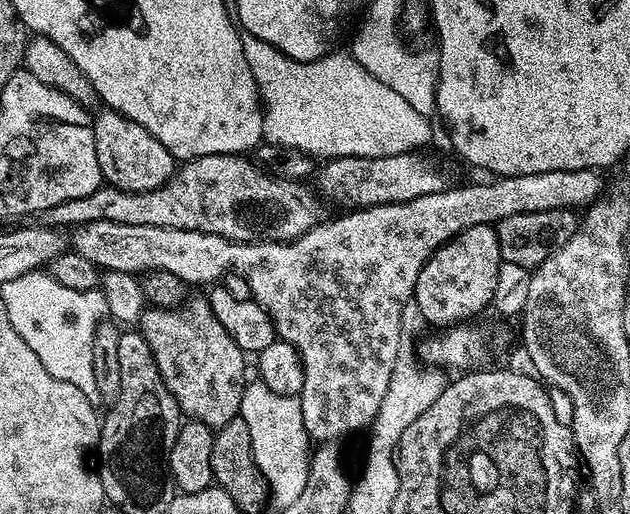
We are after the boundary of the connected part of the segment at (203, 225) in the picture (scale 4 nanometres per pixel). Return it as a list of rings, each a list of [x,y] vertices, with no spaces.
[[[214,154],[193,158],[184,161],[166,184],[149,192],[129,192],[103,184],[89,196],[70,198],[68,202],[38,211],[34,215],[33,222],[36,226],[74,228],[83,226],[86,222],[105,220],[117,224],[141,224],[142,226],[196,230],[228,238],[230,242],[291,242],[309,233],[321,218],[319,206],[315,203],[314,192],[309,187],[302,186],[302,181],[292,180],[290,177],[271,178],[255,167],[249,159],[250,157],[241,154]]]

